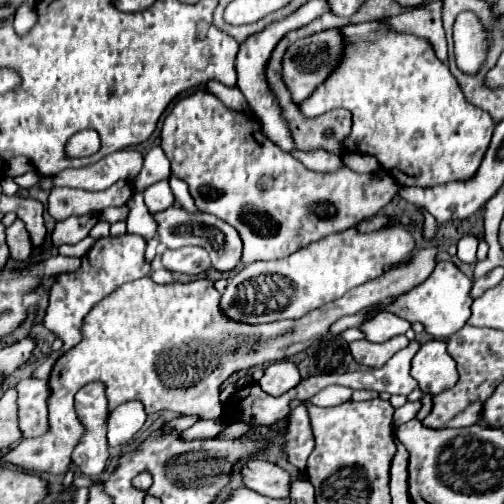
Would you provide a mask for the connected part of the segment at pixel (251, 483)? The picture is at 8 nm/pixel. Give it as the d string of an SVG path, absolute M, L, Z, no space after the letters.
M250 459L242 465L240 475L242 475L244 485L260 495L274 497L274 499L288 497L290 475L282 467L278 467L270 461Z

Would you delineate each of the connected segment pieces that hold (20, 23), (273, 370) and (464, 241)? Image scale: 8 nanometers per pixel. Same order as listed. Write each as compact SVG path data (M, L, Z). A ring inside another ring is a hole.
M24 2L20 7L18 7L18 11L16 11L14 15L12 25L16 27L16 31L18 31L18 33L26 33L26 29L30 29L32 25L35 25L36 21L37 15L35 13L35 9L27 2Z
M284 359L284 361L270 363L258 383L266 393L278 397L300 383L300 373L292 361Z
M464 235L458 241L458 259L460 261L476 261L476 247L478 247L478 239L474 235Z

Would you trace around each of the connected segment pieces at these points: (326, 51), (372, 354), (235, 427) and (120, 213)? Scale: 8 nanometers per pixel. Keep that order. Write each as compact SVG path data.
M336 29L330 31L322 31L304 39L298 39L296 43L292 43L284 57L282 57L282 81L284 85L288 85L288 91L292 93L292 101L302 101L306 99L318 83L322 83L328 73L338 65L340 61L340 47L342 47L342 37Z
M406 335L392 337L390 341L384 341L384 343L372 343L372 341L362 339L362 341L352 341L352 343L350 343L350 353L352 353L352 357L354 357L360 365L380 369L380 367L384 367L400 349L404 349L406 345L408 345Z
M233 423L222 431L217 438L221 440L230 440L239 438L251 430L251 427L246 423Z
M126 205L124 207L110 207L110 209L106 209L99 214L99 219L104 219L108 223L116 223L116 221L126 219L126 217L128 217L128 207Z

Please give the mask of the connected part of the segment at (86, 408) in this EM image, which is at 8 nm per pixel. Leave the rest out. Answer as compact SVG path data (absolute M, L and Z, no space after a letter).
M92 381L88 385L84 385L78 393L76 393L76 415L80 419L80 423L84 425L84 433L76 445L76 449L72 451L72 463L88 477L100 477L106 469L106 461L108 461L108 443L106 443L106 419L108 419L108 397L106 397L106 389L104 385L100 385L100 381Z

